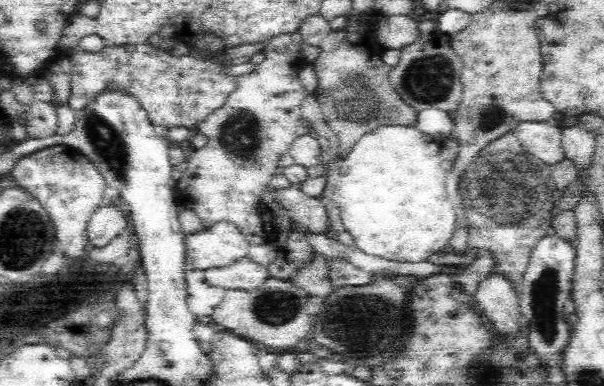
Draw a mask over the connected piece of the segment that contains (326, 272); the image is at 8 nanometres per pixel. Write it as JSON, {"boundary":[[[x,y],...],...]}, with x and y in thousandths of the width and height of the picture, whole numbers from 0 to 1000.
{"boundary":[[[523,658],[517,684],[490,710],[487,725],[480,725],[490,746],[503,751],[510,767],[543,772],[553,756],[550,715],[546,715],[546,679],[543,668]]]}

